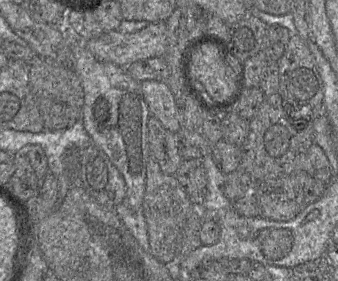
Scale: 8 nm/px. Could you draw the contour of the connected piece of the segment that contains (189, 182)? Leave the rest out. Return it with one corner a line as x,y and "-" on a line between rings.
184,159
174,177
185,190
192,205
203,204
207,191
207,177
202,159

